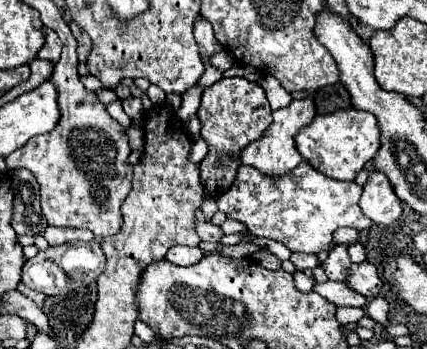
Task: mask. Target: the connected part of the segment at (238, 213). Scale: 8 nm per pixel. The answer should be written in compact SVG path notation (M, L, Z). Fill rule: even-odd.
M303 161L299 167L295 167L293 171L289 171L283 177L267 177L265 173L261 173L259 169L251 167L251 165L241 165L239 173L233 181L233 185L229 187L227 193L223 193L217 199L219 211L223 211L229 219L241 221L247 225L247 231L257 235L257 237L267 237L273 241L283 243L285 247L289 247L291 251L303 251L303 253L321 253L321 251L329 251L333 245L333 231L339 227L351 227L361 230L369 230L373 221L369 217L363 215L363 211L359 209L359 197L361 197L361 187L345 181L337 181L337 179L329 179L327 175L315 171L307 161Z

